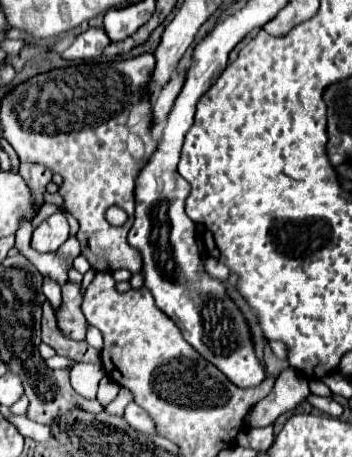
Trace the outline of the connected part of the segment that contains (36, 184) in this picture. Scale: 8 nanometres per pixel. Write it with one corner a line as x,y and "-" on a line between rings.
21,165
19,175
27,181
27,187
31,189
33,197
35,197
35,205
43,205
43,193
47,183
51,181
51,171
43,165

